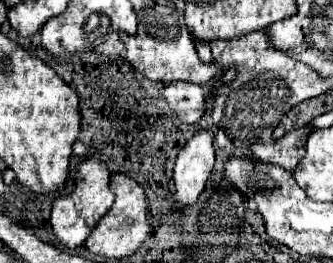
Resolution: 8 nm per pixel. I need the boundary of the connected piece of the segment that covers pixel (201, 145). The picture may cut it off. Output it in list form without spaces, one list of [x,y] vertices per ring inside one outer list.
[[[200,131],[178,153],[170,187],[170,197],[178,207],[196,203],[204,191],[214,165],[212,141],[214,135],[210,131]]]

